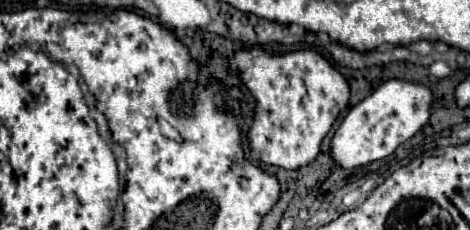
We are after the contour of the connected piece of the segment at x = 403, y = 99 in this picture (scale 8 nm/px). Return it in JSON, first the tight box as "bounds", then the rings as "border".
{"bounds":[330,80,432,170],"border":[[[388,80],[344,116],[330,140],[330,158],[344,170],[386,158],[428,122],[430,108],[432,92],[426,86],[404,80]]]}

